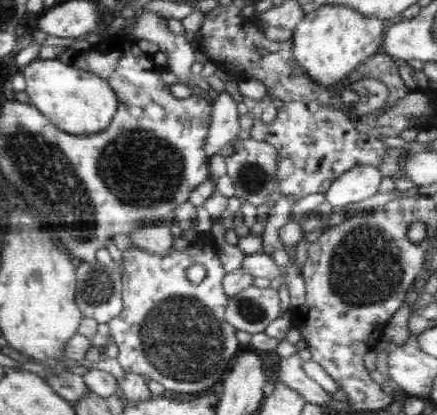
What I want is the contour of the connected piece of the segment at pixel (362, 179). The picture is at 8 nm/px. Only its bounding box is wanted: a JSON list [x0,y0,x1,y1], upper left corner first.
[324,164,382,206]

